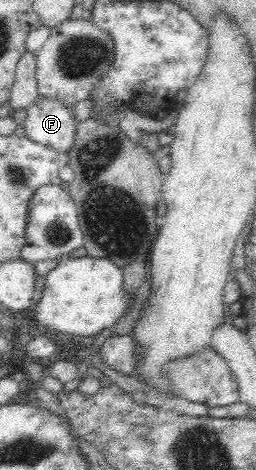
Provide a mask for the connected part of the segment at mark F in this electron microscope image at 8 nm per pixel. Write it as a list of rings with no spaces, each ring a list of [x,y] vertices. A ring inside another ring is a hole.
[[[38,97],[27,109],[27,116],[23,120],[22,127],[26,131],[26,137],[37,144],[52,148],[54,150],[68,153],[74,145],[74,136],[78,124],[74,121],[74,112],[70,105],[48,97]]]

